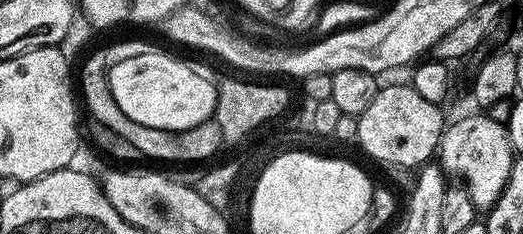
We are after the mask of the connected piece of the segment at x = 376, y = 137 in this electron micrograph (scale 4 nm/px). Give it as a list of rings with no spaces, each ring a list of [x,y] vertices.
[[[408,83],[389,84],[378,87],[375,98],[363,114],[355,120],[355,140],[361,143],[361,148],[373,160],[381,164],[398,164],[401,168],[420,169],[434,159],[441,146],[441,134],[447,127],[447,120],[441,117],[442,109],[436,104],[427,102]]]

